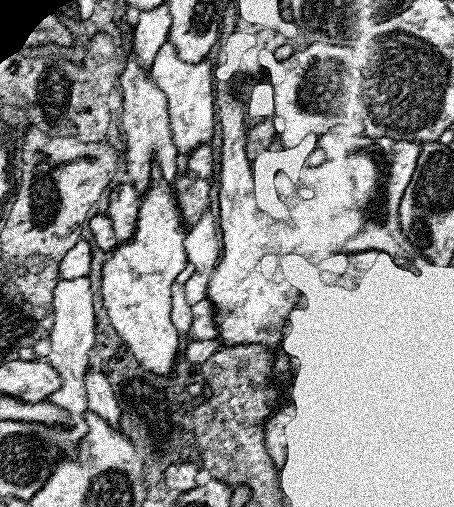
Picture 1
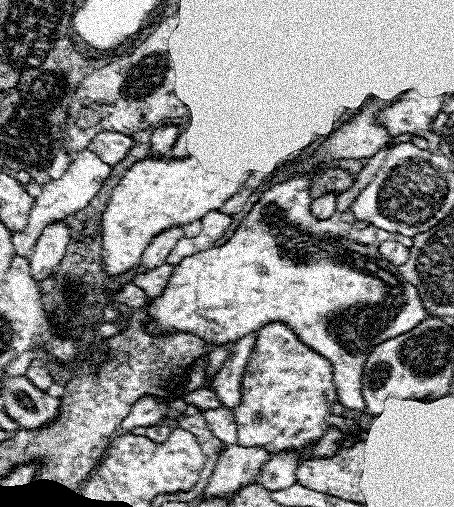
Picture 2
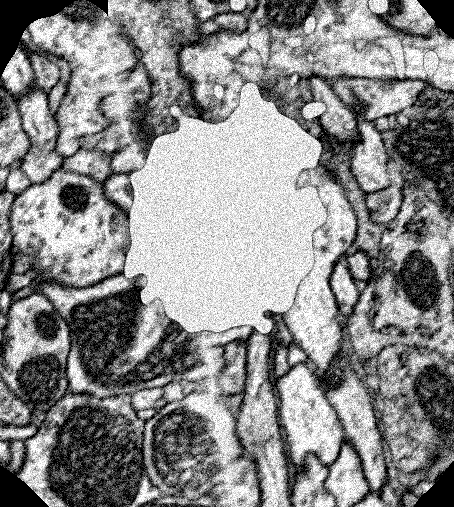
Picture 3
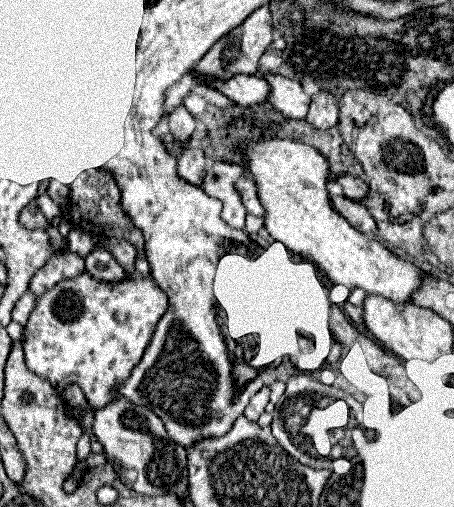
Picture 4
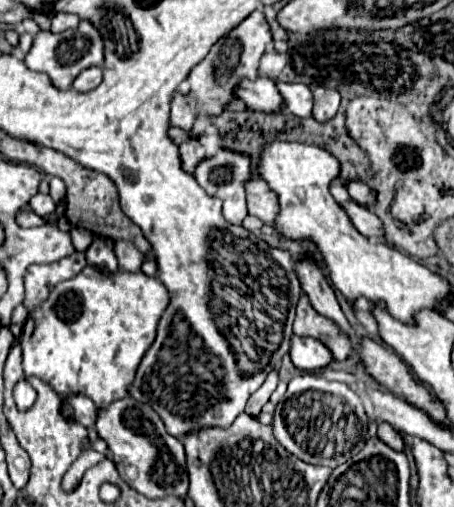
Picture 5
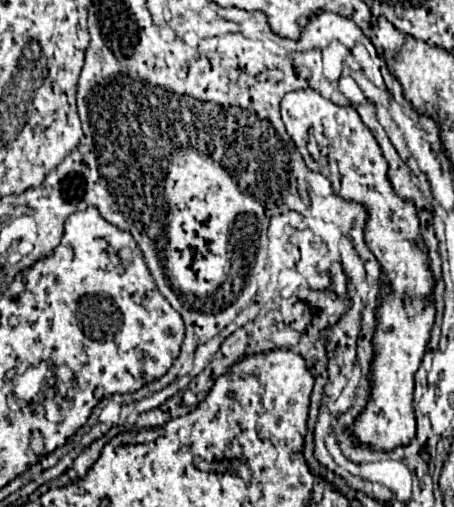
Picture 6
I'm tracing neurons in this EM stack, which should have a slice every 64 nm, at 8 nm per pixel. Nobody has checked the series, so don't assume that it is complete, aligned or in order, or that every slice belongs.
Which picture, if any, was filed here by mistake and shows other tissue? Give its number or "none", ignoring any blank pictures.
6

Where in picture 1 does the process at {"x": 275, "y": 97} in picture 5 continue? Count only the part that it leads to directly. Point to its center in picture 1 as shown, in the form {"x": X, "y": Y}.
{"x": 101, "y": 397}

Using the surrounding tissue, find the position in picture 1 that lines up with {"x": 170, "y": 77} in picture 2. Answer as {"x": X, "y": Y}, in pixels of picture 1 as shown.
{"x": 62, "y": 175}

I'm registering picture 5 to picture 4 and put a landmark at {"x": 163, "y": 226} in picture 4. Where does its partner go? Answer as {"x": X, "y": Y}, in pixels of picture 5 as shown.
{"x": 163, "y": 226}

